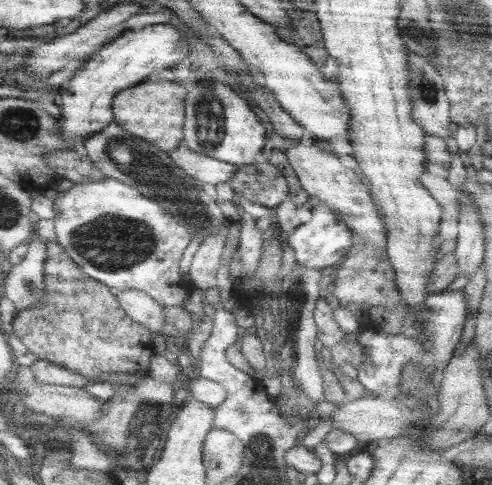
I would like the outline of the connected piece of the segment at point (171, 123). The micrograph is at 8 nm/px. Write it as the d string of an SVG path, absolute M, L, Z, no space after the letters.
M160 79L159 81L143 81L140 86L122 90L114 96L112 110L114 118L124 130L132 136L138 136L156 148L168 152L174 150L182 142L182 124L184 124L184 96L186 90L180 83Z

